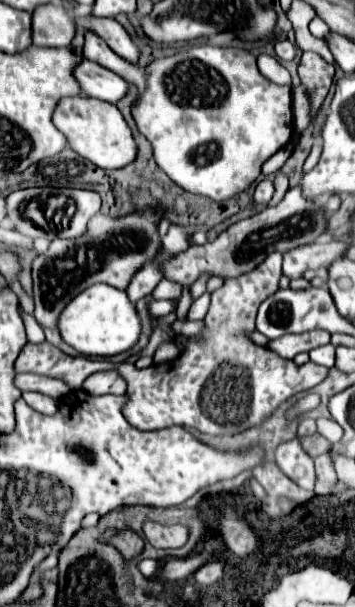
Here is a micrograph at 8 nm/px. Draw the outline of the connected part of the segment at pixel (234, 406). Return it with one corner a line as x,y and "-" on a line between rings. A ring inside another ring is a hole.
276,251
272,255
268,255
250,275
240,275
238,279
226,279
224,285
220,289
216,289
212,293
212,301
210,301
210,309
208,315
204,319
206,329
200,337
194,337
188,341
186,351
176,357
170,363
164,365
152,365
148,369
136,369
130,363
110,363
110,361
94,361
94,359
86,359
82,355
78,357
70,357
66,353
62,353
58,347
50,345
48,341
32,345
28,343
18,359
16,359
16,371
22,373
38,373
38,375
48,375
48,377
56,377
66,381
66,385
70,389
80,389
82,383
98,371
108,371
108,369
116,369
122,379
128,383
128,401
122,407
122,413
126,417
126,421
130,425
134,425
136,429
164,429
164,427
172,427
172,425
180,425
186,429
196,429
200,433
208,433
208,435
236,435
242,433
246,429
252,429
256,425
262,423
262,419
270,417
284,401
288,401
290,397
294,397
300,391
308,391
316,385
320,385
326,377
328,377
328,367
316,365
312,361
308,361
306,365
296,365
294,361
282,359
280,355
276,355
274,351
254,345
244,331
254,331
254,319
258,313
260,303
274,295
278,291
278,281
280,281
280,267
282,267
282,253

